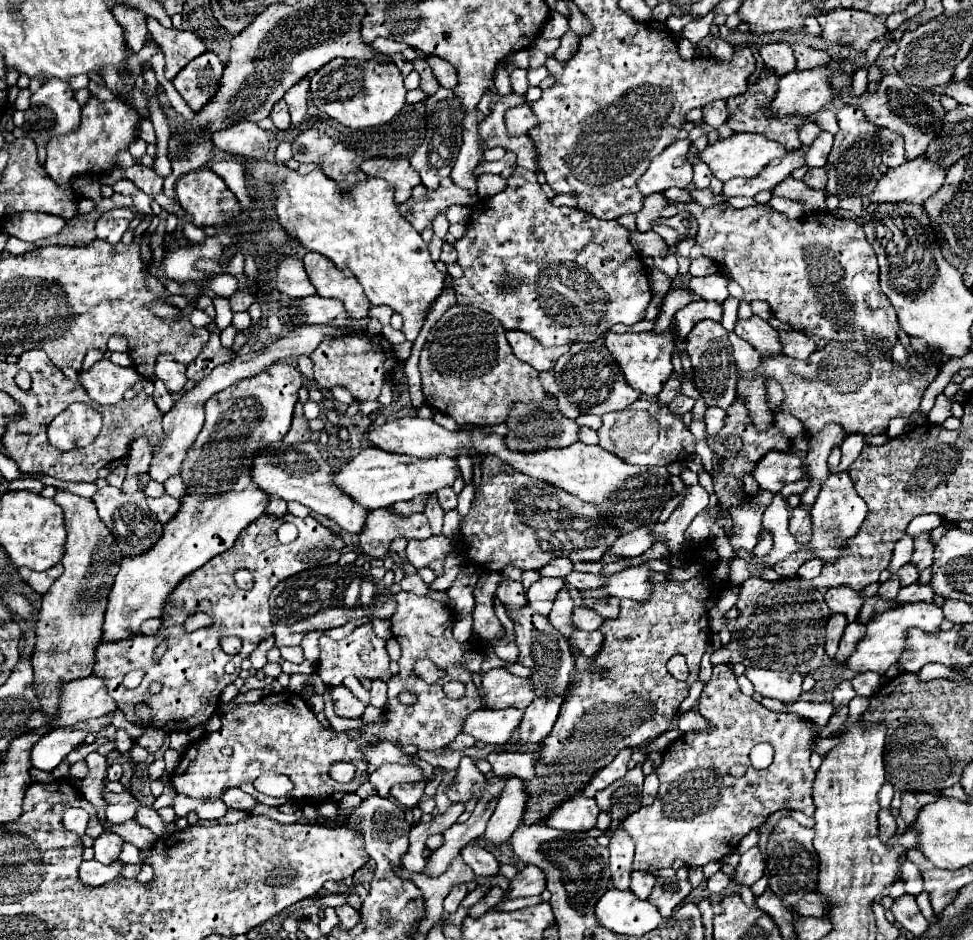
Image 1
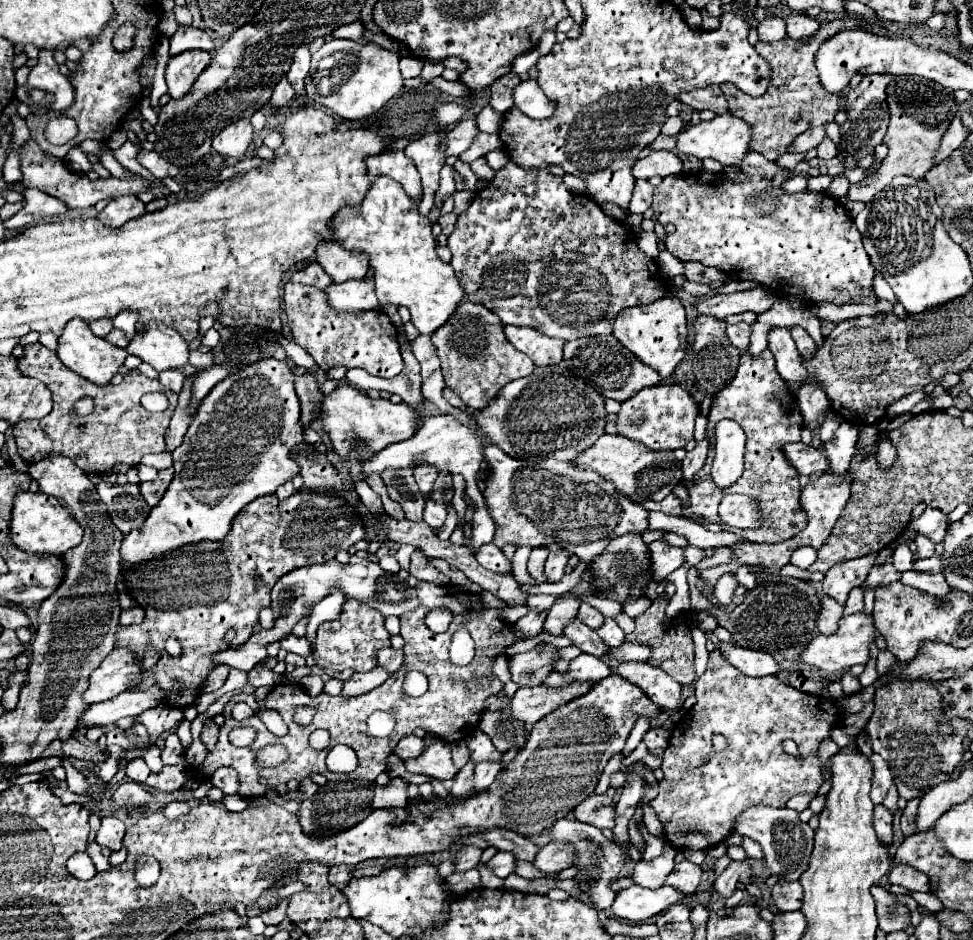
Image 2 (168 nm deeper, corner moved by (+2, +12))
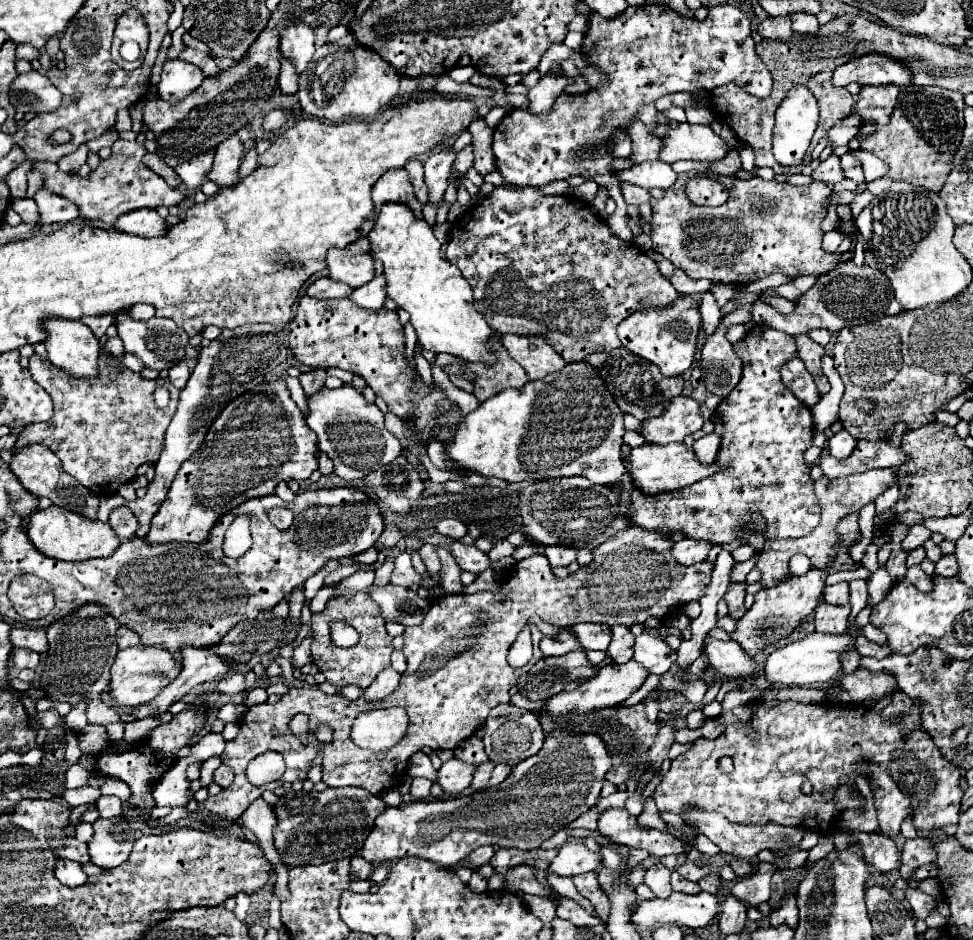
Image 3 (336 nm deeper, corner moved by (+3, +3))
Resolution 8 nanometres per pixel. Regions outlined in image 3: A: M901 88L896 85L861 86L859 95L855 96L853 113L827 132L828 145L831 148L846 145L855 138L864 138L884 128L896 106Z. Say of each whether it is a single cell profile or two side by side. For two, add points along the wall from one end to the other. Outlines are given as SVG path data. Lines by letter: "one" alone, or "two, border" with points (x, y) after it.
A: two, border (853, 112), (862, 119), (857, 137)

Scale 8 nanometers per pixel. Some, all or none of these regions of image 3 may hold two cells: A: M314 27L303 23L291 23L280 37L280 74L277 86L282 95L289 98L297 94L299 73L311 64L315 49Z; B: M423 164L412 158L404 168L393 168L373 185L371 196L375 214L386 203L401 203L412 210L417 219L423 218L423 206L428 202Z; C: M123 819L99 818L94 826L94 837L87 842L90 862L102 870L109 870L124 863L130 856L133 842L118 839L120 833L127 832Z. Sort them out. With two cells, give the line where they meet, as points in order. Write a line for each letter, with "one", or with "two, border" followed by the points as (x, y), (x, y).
A: two, border (281, 55), (285, 56), (298, 73)
B: two, border (402, 168), (407, 172), (415, 197), (422, 206)
C: one

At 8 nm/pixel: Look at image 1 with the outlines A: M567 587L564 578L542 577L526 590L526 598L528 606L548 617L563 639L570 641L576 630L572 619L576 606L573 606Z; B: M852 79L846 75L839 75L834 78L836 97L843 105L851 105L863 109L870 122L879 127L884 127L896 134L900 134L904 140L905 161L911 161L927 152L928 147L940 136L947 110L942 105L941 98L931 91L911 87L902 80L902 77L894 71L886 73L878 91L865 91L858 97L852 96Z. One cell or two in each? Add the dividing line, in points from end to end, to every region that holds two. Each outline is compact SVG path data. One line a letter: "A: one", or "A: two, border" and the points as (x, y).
A: two, border (565, 584), (552, 603), (548, 616)
B: one

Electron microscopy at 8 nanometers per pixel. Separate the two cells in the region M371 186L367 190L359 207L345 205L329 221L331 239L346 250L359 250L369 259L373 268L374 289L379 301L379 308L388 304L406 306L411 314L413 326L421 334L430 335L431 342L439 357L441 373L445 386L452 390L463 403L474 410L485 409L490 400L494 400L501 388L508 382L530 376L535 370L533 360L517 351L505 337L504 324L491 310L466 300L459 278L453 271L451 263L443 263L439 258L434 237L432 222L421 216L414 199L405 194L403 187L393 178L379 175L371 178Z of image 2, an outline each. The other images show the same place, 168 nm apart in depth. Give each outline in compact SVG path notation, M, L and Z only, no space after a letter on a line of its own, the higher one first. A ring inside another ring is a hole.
M379 175L371 178L371 181L359 207L345 205L329 221L331 239L346 250L359 250L367 255L369 266L373 268L374 289L380 309L388 304L406 306L413 326L421 334L430 335L445 325L457 305L466 299L465 291L451 263L443 263L439 258L432 234L432 222L420 215L414 199L407 196L401 184L389 176Z
M464 299L445 325L430 334L439 357L445 386L474 410L485 409L508 382L530 376L535 370L533 360L517 351L505 337L504 324L491 310Z

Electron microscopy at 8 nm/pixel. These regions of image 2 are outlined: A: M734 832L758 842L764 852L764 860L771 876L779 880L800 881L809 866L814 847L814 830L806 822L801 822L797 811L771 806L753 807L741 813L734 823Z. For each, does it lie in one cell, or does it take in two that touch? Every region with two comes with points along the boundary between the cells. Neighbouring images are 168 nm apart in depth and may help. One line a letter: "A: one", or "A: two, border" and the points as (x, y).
A: one

